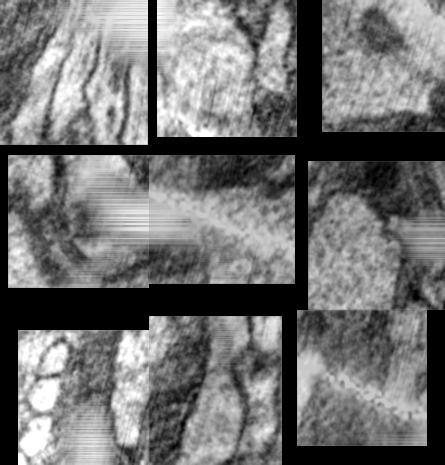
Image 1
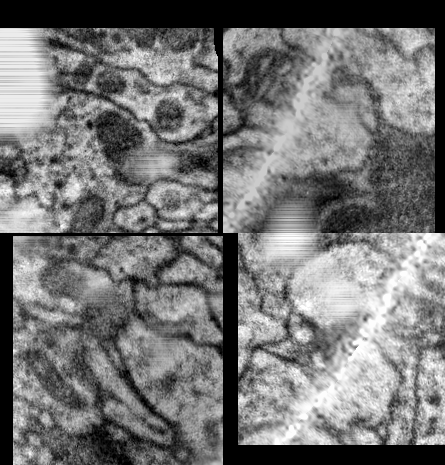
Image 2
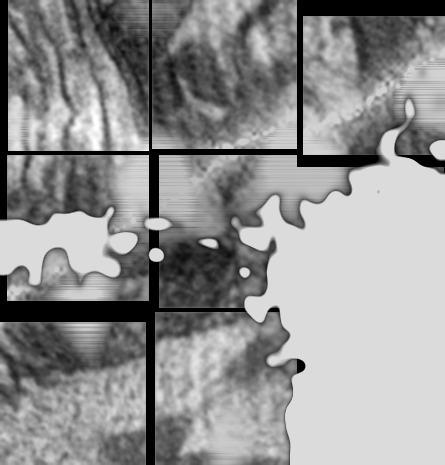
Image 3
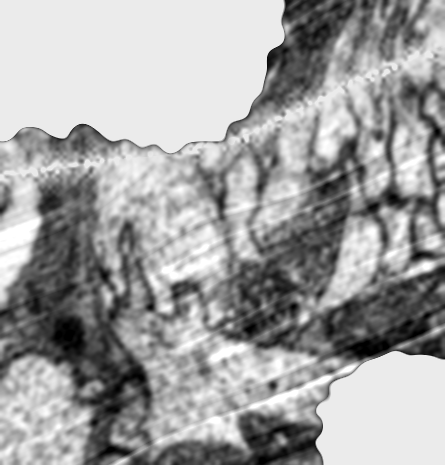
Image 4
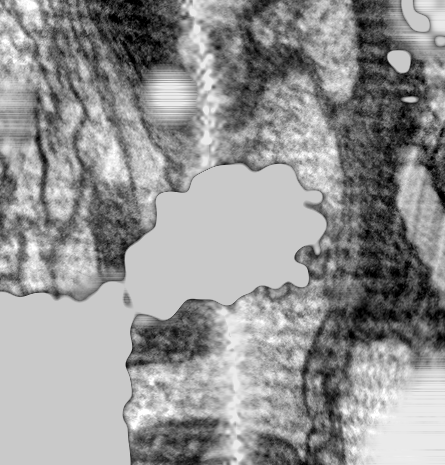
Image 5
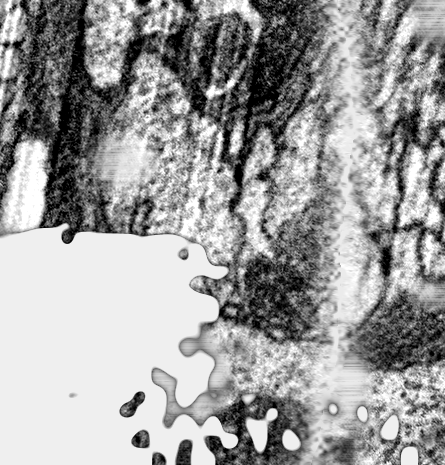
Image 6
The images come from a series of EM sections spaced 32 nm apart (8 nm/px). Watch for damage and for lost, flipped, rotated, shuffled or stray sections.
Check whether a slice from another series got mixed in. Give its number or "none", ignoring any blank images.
2

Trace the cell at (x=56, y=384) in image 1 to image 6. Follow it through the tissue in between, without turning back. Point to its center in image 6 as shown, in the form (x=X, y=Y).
(x=3, y=60)

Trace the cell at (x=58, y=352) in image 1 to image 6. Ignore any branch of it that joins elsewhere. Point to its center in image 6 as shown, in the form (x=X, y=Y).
(x=13, y=29)

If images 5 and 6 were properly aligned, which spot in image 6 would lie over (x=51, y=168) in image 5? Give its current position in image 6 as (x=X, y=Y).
(x=392, y=166)

